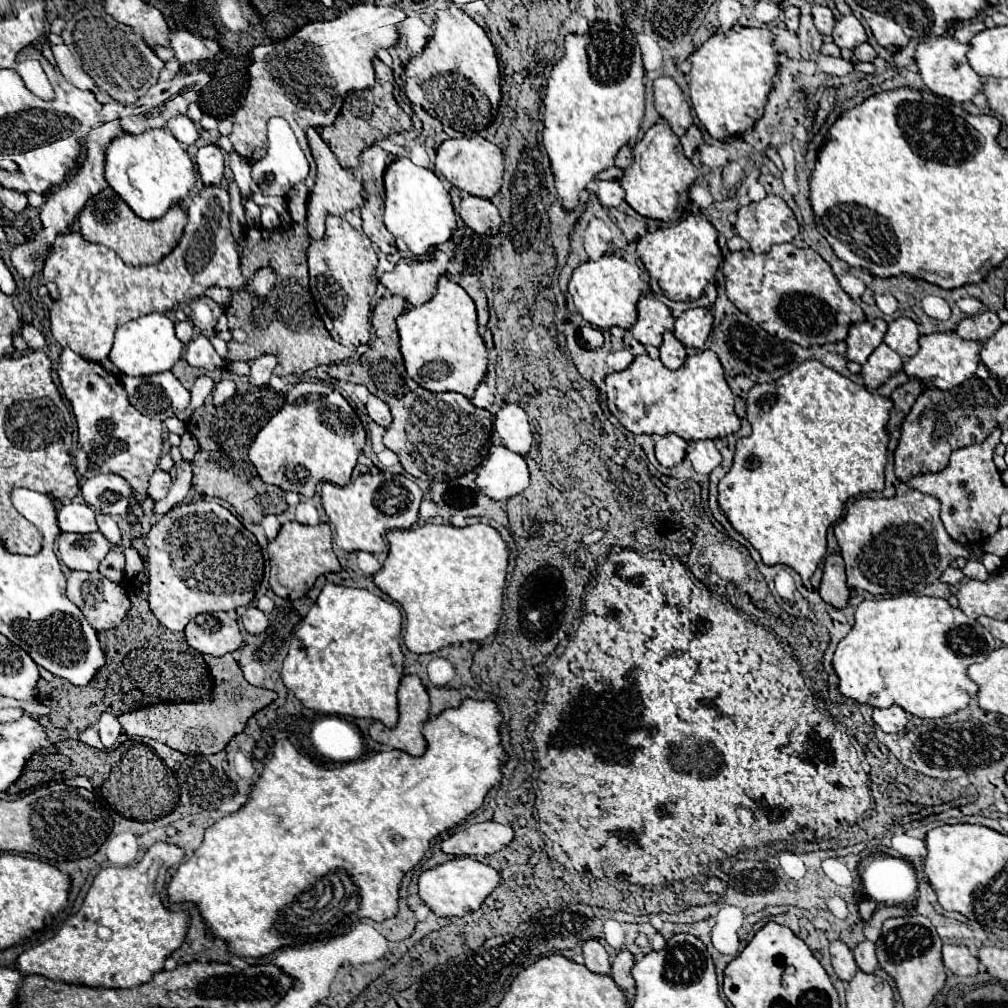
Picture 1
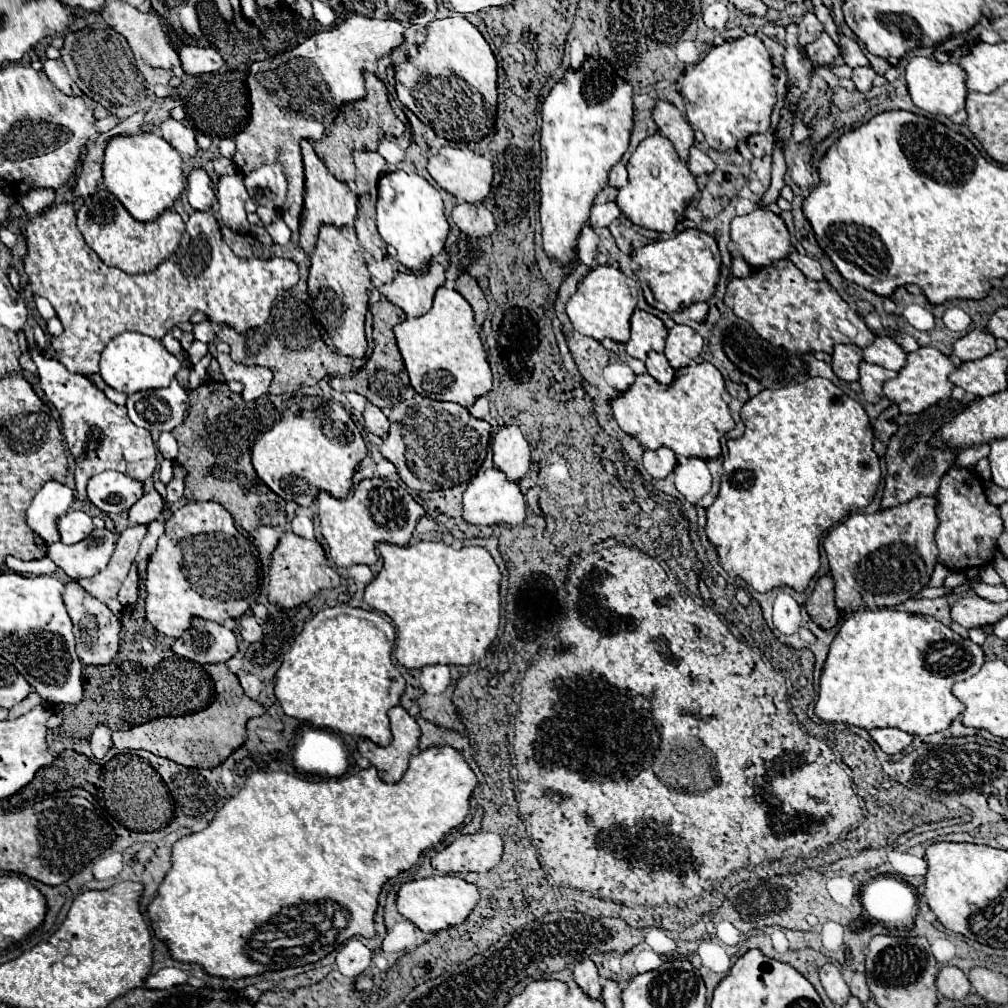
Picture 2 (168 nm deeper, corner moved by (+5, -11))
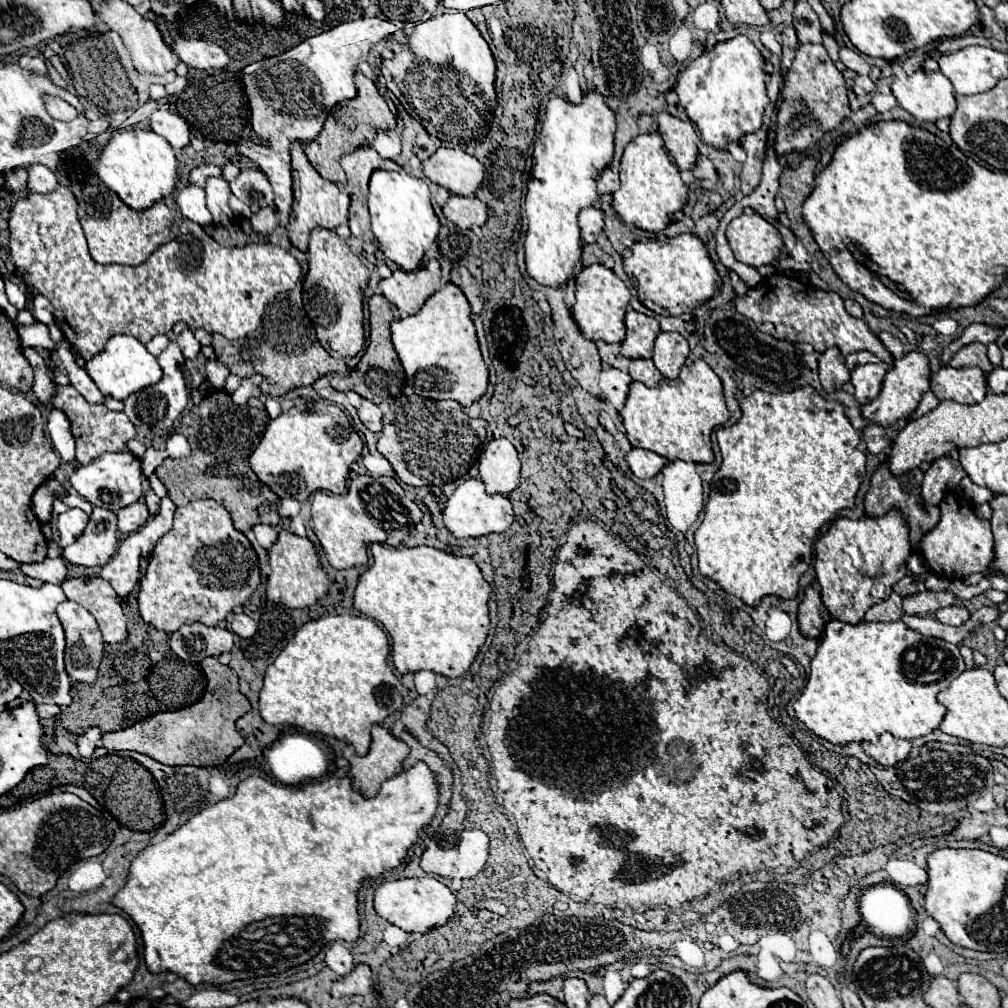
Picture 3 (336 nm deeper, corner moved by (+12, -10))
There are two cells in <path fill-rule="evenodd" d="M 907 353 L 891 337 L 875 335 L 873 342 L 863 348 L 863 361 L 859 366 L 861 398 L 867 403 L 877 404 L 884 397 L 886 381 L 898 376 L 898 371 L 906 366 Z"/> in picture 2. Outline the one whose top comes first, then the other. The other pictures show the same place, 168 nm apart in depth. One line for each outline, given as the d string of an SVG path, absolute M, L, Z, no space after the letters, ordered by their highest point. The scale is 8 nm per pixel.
M890 334L875 335L873 342L863 348L863 361L894 371L906 366L906 358L907 353Z
M862 361L859 366L859 379L857 380L861 387L861 398L867 403L877 404L884 397L883 387L886 381L898 376L898 371L878 366Z

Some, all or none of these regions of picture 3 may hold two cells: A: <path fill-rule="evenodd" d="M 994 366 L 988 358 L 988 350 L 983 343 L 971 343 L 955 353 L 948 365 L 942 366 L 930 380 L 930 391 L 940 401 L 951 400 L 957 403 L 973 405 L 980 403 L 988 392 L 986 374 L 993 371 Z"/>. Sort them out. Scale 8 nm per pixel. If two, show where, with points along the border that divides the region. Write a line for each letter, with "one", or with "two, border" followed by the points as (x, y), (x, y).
A: two, border (947, 365), (954, 367), (977, 366), (986, 373)

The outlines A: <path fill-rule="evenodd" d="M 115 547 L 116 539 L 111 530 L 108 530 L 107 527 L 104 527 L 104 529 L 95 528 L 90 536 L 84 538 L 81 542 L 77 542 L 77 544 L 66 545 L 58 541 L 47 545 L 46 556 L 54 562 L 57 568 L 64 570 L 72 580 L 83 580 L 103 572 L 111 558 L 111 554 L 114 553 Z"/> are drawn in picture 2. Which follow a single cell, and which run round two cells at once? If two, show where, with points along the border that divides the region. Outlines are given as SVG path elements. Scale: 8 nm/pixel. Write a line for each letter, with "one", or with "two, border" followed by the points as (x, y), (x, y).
A: one

